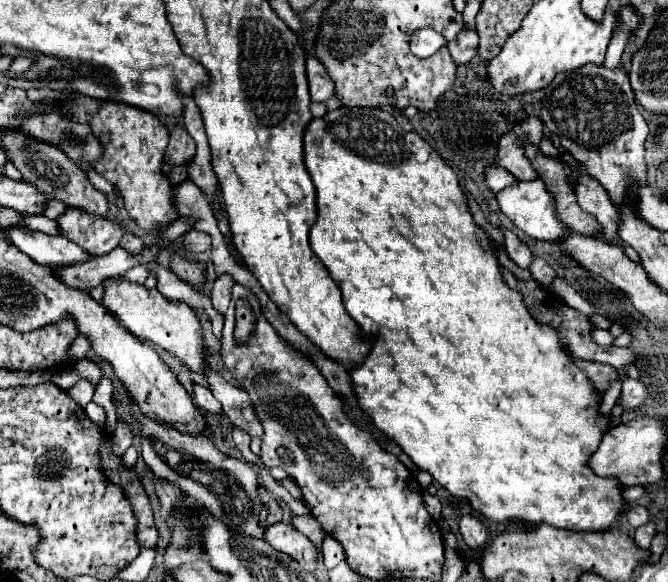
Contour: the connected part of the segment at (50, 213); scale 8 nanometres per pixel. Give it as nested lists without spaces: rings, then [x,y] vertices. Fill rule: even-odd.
[[[51,199],[51,201],[47,203],[47,213],[45,213],[45,217],[59,219],[65,211],[67,211],[67,205],[63,205],[63,201],[59,201],[59,199]]]

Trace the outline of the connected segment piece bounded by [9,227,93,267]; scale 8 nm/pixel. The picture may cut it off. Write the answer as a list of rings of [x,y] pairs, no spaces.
[[[13,227],[9,229],[9,237],[15,247],[19,247],[25,255],[45,267],[59,267],[59,265],[75,265],[93,259],[85,249],[79,249],[67,237],[51,237],[47,233],[31,231],[27,227]]]

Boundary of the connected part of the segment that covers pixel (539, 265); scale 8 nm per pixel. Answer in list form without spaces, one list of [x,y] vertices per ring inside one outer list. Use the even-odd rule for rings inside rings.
[[[535,257],[535,261],[531,263],[529,271],[531,271],[533,277],[535,277],[539,283],[543,283],[543,285],[549,285],[549,283],[555,281],[555,273],[553,273],[553,269],[551,269],[543,259],[539,259],[539,257]]]

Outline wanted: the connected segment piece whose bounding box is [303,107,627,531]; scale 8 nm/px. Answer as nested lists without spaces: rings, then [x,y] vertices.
[[[339,107],[335,111],[327,111],[321,119],[313,119],[307,125],[303,147],[305,167],[313,179],[319,207],[317,223],[309,233],[311,249],[325,263],[333,281],[339,285],[347,313],[361,325],[363,333],[377,335],[375,345],[361,367],[349,371],[359,407],[371,417],[373,425],[387,433],[419,469],[431,473],[433,479],[455,499],[467,499],[473,511],[493,523],[519,521],[525,529],[549,523],[569,531],[605,531],[611,523],[619,521],[627,509],[627,501],[623,499],[625,487],[617,481],[617,477],[599,477],[589,467],[589,457],[597,451],[603,435],[611,429],[611,415],[603,415],[599,411],[603,395],[589,381],[587,373],[575,365],[575,357],[567,353],[559,331],[549,323],[539,323],[525,307],[523,295],[507,287],[499,271],[493,243],[475,223],[467,205],[467,195],[463,193],[455,171],[419,133],[401,129],[389,111],[377,107]]]

